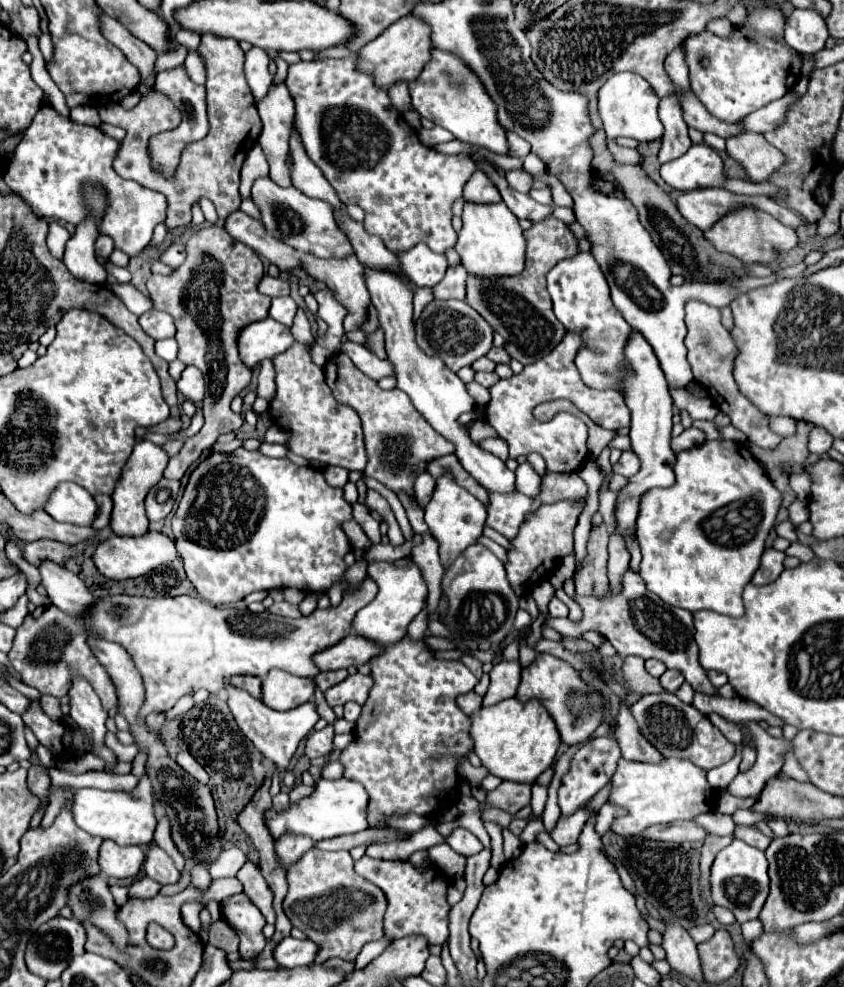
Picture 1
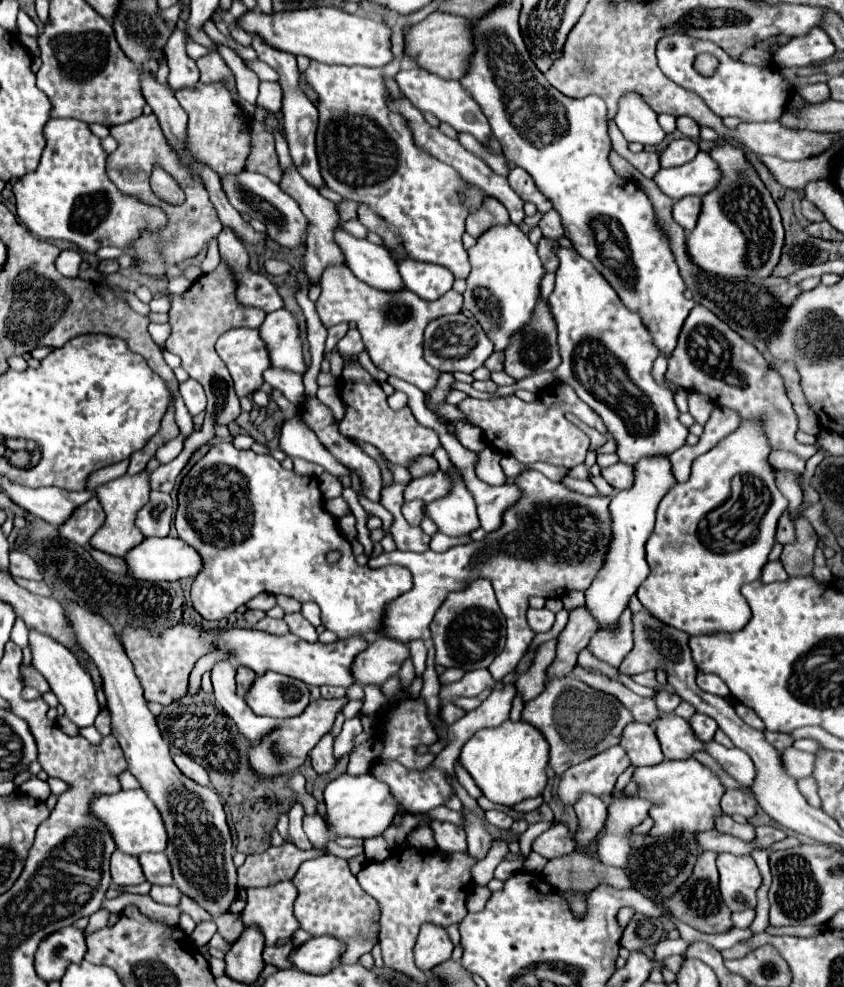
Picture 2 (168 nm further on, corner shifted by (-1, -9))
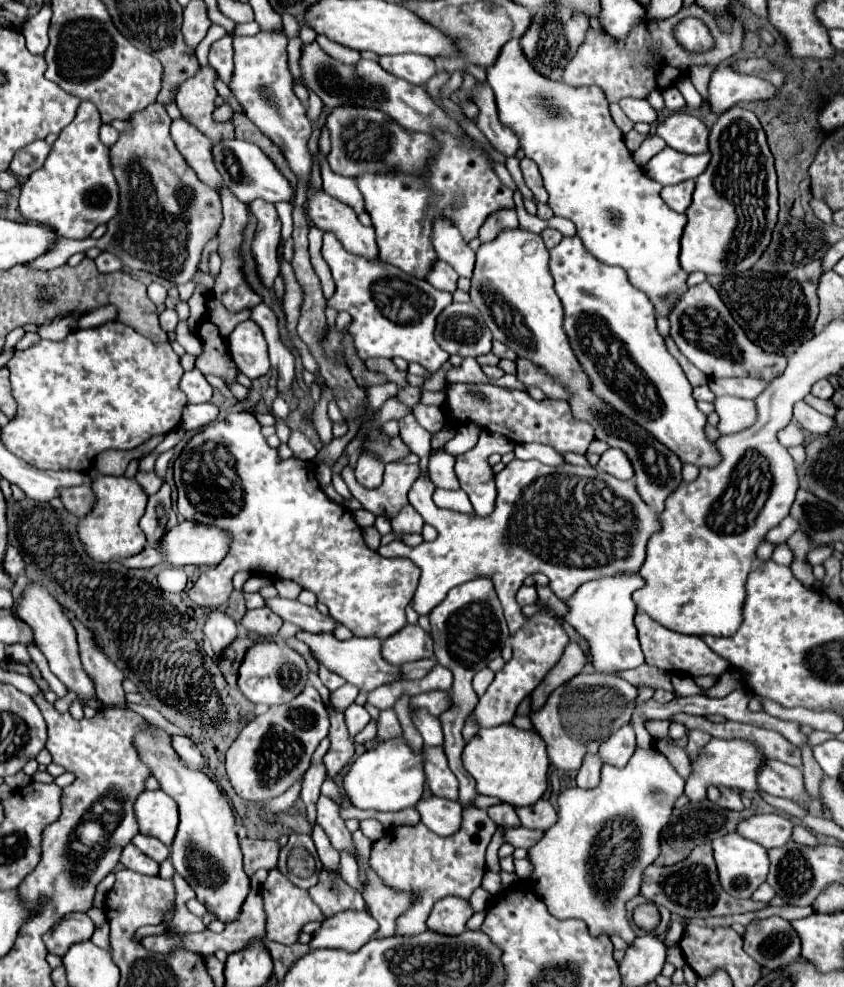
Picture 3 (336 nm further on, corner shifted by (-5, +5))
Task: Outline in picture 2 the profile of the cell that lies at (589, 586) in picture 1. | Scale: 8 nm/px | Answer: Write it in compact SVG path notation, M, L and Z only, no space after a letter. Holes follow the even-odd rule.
M585 606L569 614L567 626L557 636L557 656L547 668L547 682L551 678L571 676L573 668L577 666L577 654L589 644L595 632L597 632L597 626L591 620L591 614L587 614Z

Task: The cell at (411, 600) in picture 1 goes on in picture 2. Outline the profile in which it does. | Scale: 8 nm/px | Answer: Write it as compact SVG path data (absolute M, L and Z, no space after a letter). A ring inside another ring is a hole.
M527 470L515 480L521 490L521 498L507 508L501 528L489 532L481 542L469 542L449 548L443 554L437 552L383 552L369 560L371 568L385 564L403 564L413 574L413 590L399 596L387 606L387 618L383 620L383 634L403 644L421 638L427 640L429 624L443 604L445 596L453 590L463 590L479 574L493 582L497 602L507 618L507 644L489 672L495 680L515 670L515 664L527 652L535 632L525 620L529 596L561 598L573 590L587 590L603 560L607 556L607 542L611 542L611 496L585 496L565 488L561 482L551 482L541 472Z

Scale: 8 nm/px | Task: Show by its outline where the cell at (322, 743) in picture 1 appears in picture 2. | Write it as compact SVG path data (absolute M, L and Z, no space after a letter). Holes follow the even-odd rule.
M325 734L321 742L311 750L311 764L317 774L327 774L335 768L337 760L333 756L333 734Z

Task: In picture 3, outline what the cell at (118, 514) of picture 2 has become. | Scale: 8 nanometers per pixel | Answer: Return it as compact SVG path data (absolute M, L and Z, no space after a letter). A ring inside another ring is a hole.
M97 476L93 490L97 496L95 510L77 524L77 534L87 552L97 560L111 560L125 558L143 550L147 538L143 530L139 530L139 518L147 506L147 494L143 494L145 490L139 486L139 482L127 476Z

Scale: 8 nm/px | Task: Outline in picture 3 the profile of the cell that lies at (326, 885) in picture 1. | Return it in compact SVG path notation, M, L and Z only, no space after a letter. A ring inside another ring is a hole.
M321 866L319 870L319 884L309 888L311 900L321 908L325 918L335 916L343 910L363 910L365 900L361 892L349 886L339 870L329 870Z

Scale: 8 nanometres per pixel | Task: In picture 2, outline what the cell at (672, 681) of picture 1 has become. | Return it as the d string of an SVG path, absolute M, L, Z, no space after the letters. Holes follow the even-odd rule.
M659 692L657 698L655 698L655 704L663 714L671 714L679 706L679 702L681 702L679 696L673 696L673 694L667 694L667 692Z

